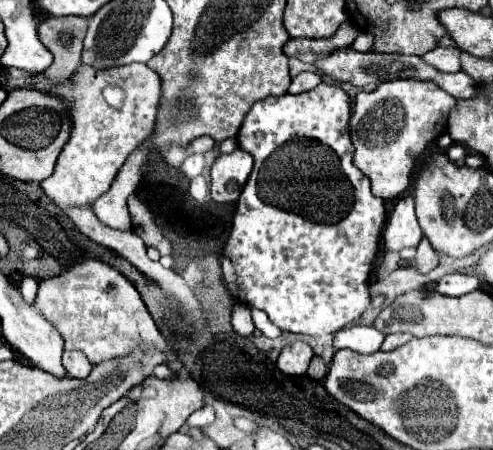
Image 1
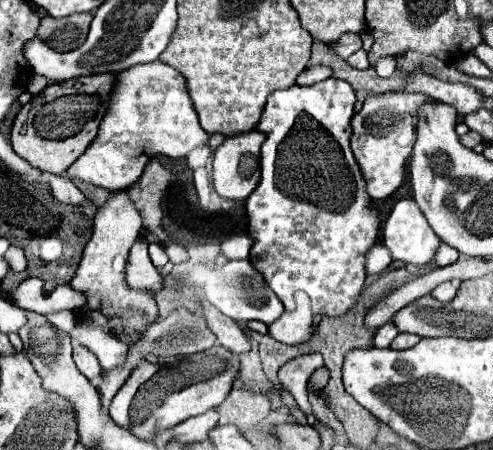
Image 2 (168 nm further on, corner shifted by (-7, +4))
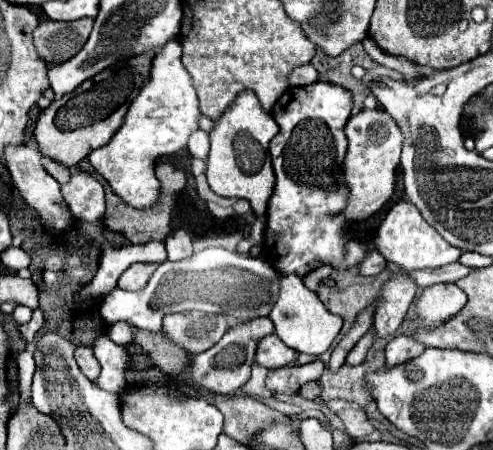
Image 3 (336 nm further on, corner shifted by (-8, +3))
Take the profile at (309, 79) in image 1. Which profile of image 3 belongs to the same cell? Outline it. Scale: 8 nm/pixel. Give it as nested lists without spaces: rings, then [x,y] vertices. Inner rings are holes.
[[[302,65],[302,67],[298,67],[298,69],[292,71],[290,85],[292,87],[302,87],[302,85],[314,83],[316,79],[318,79],[318,71],[312,65]]]

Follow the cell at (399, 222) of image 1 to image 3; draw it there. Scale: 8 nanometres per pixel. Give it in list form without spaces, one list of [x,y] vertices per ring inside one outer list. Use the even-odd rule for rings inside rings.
[[[400,199],[386,215],[386,219],[382,221],[382,225],[378,227],[378,235],[374,239],[376,249],[382,253],[382,257],[390,263],[400,265],[402,269],[424,269],[424,267],[440,267],[440,265],[448,265],[458,261],[458,257],[462,255],[460,249],[448,245],[438,231],[428,225],[424,221],[424,217],[420,215],[418,207],[408,201],[408,199]]]

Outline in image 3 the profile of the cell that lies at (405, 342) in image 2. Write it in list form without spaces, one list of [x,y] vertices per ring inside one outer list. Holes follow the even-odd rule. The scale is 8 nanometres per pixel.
[[[398,335],[386,345],[386,365],[398,365],[412,357],[418,357],[426,347],[408,335]]]

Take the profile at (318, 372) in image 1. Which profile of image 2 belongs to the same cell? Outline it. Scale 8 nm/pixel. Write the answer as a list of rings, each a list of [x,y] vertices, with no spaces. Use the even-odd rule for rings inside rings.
[[[319,368],[313,372],[313,376],[309,378],[309,390],[315,390],[315,392],[321,392],[325,388],[325,384],[329,382],[329,372],[327,368]]]

